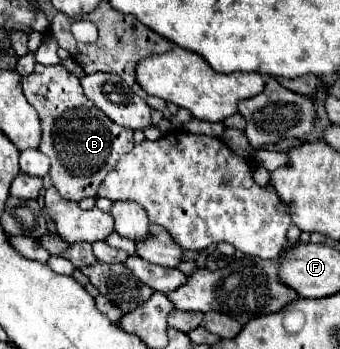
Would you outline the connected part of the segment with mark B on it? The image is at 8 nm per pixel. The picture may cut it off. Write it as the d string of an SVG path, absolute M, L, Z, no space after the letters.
M35 64L35 70L21 78L23 94L27 102L37 110L41 118L41 144L39 150L51 160L51 180L59 194L67 200L83 200L87 196L97 196L97 190L115 162L131 152L133 130L117 126L111 122L79 86L79 78L67 72L61 64L43 66Z

